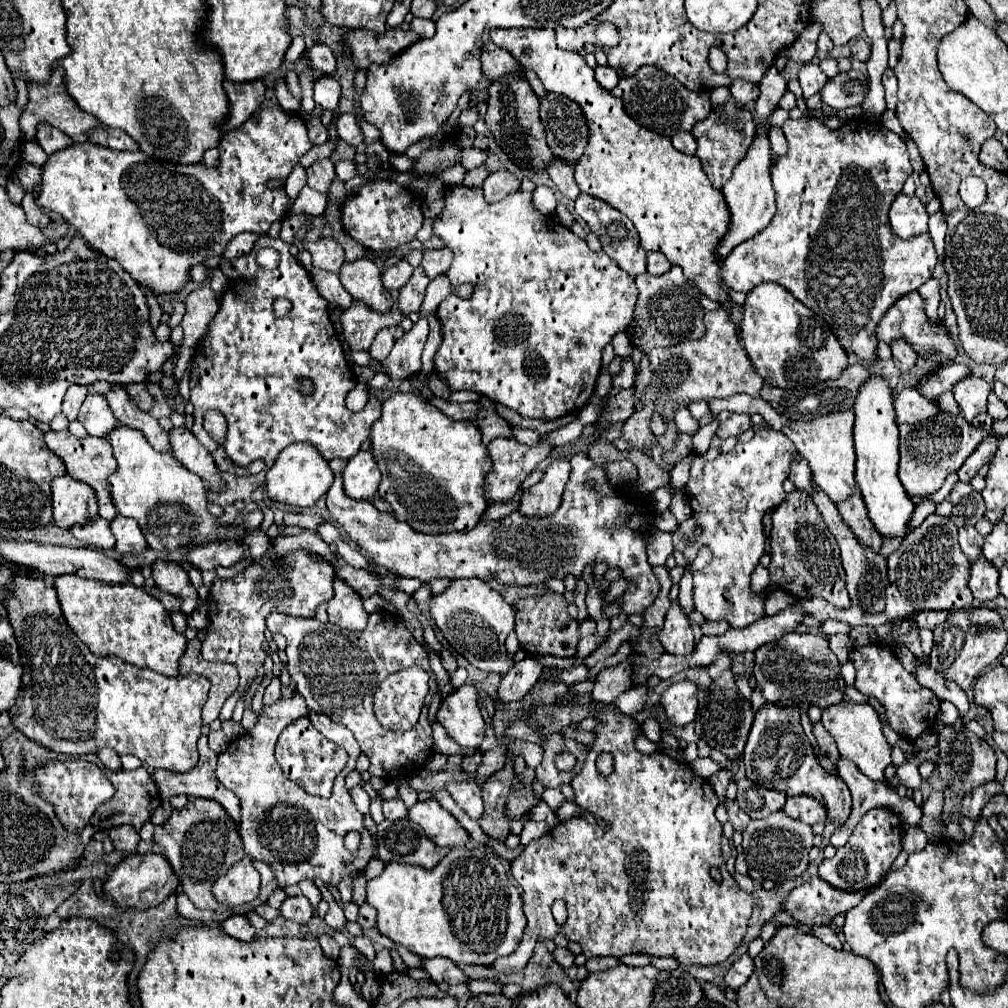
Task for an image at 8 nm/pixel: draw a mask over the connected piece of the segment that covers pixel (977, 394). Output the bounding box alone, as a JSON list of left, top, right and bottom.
[953,376,991,420]

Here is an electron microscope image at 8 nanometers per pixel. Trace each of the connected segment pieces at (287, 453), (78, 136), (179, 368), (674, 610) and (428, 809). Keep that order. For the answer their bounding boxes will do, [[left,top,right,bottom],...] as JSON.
[[267,442,333,506],[21,66,101,142],[175,284,219,386],[657,600,695,654],[409,800,469,846]]

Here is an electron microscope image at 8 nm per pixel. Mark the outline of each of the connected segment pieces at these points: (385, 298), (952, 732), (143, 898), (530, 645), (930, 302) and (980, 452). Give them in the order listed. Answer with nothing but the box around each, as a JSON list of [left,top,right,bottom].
[[339,258,393,312],[935,726,995,794],[103,854,179,910],[515,592,579,658],[917,278,939,324],[959,434,999,483]]

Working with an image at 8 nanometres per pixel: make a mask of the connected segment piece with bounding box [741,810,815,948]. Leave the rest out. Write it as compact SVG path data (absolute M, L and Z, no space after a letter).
M783 810L771 814L763 820L751 820L749 826L745 828L743 850L745 850L749 870L755 870L757 874L761 874L761 878L775 882L775 886L769 890L759 886L759 890L753 892L753 914L749 918L749 928L747 928L747 934L741 942L741 948L747 946L745 942L751 942L753 938L759 936L761 926L765 922L769 922L773 914L779 912L779 906L785 900L785 896L803 882L801 876L809 864L809 850L813 848L813 836L815 834L813 834L809 824L787 816Z

